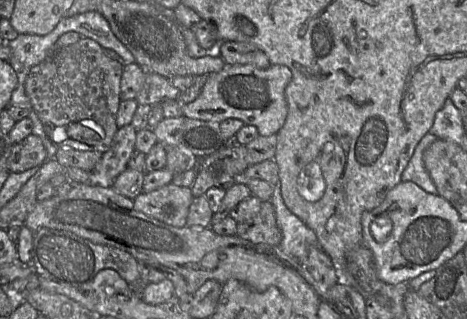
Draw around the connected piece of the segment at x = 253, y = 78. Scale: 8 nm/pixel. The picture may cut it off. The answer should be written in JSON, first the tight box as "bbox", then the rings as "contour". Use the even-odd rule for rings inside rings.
{"bbox":[183,64,292,136],"contour":[[[226,64],[219,72],[208,74],[201,94],[183,107],[186,117],[221,123],[229,118],[253,125],[262,136],[276,134],[284,125],[288,104],[285,88],[292,79],[291,70],[284,65],[271,65],[266,69],[251,64]]]}

